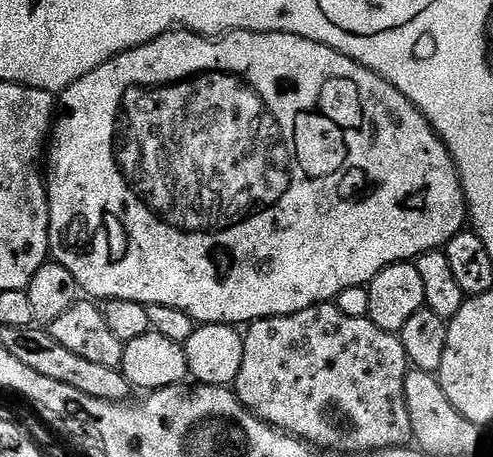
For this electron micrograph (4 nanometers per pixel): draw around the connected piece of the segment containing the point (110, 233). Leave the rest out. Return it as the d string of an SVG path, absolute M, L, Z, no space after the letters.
M173 30L162 33L156 40L151 40L148 44L110 58L102 66L98 66L98 70L90 70L90 74L86 74L86 78L78 78L78 82L74 82L67 90L59 93L58 111L50 133L50 147L46 152L46 187L48 189L47 251L55 263L66 266L66 270L70 270L70 274L74 274L81 293L100 302L129 300L145 306L149 304L174 306L174 310L182 310L186 314L190 314L190 318L194 318L197 325L247 326L253 320L265 320L271 316L289 316L315 304L335 301L344 290L367 286L378 273L386 270L386 266L412 262L417 256L443 249L456 235L465 231L466 221L469 219L468 206L464 203L460 171L456 169L452 155L448 153L439 134L430 126L430 122L420 113L418 106L414 106L414 102L410 102L410 98L406 98L406 94L402 94L394 86L390 86L390 82L386 82L366 66L330 50L330 46L322 46L318 42L310 42L301 36L281 32L230 32L216 39L197 36L195 32L187 30Z

